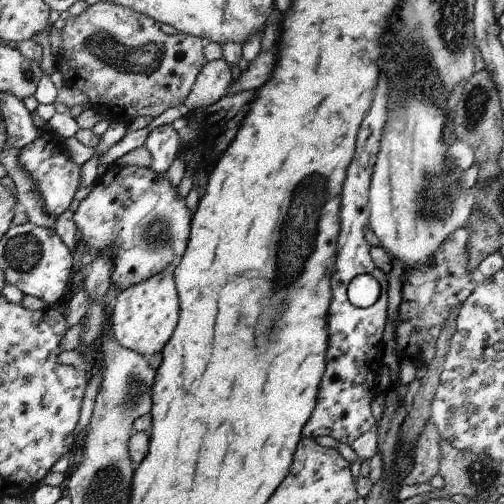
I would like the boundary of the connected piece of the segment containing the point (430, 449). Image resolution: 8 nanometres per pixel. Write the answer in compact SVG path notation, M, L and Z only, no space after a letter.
M429 418L417 438L414 465L410 472L402 478L403 485L428 483L430 478L439 474L439 466L443 458L441 443L440 433Z

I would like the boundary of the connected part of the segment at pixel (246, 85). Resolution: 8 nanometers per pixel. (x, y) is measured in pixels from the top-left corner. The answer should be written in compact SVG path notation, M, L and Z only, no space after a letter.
M260 51L258 56L248 63L246 70L240 72L239 78L231 82L228 94L233 95L237 92L244 92L244 90L260 88L268 80L274 68L274 62L276 62L276 56L272 52L268 54L268 51Z

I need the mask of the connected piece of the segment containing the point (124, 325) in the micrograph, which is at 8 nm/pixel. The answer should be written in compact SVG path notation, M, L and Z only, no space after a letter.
M182 258L174 260L166 270L140 283L136 287L120 291L109 308L109 327L113 337L128 350L152 357L162 352L170 342L179 322L179 293L175 287L174 270Z

